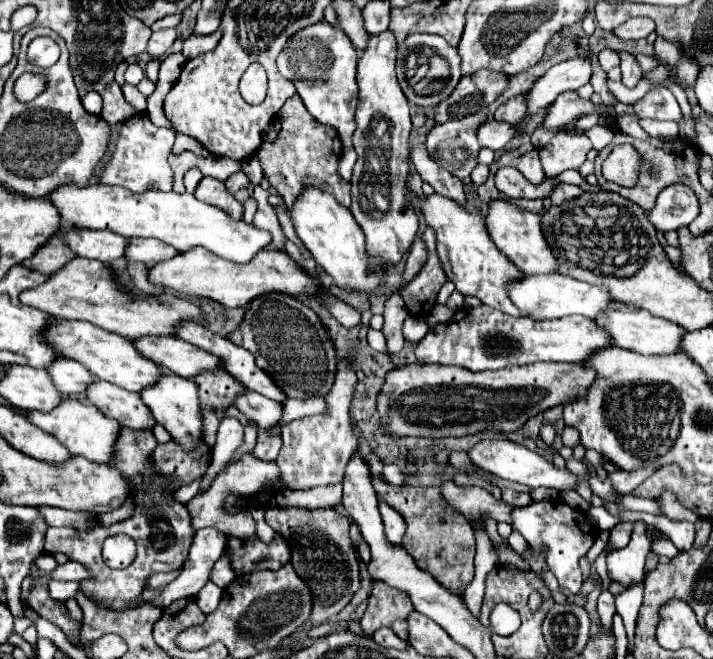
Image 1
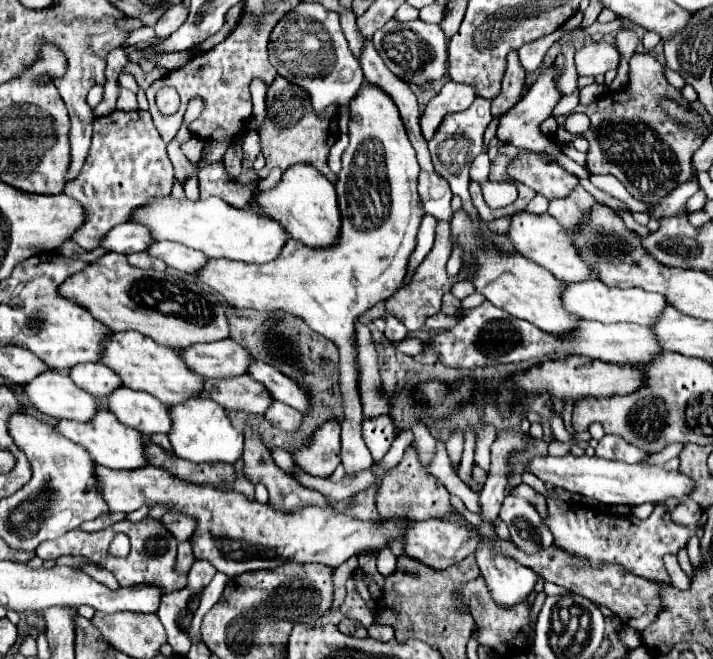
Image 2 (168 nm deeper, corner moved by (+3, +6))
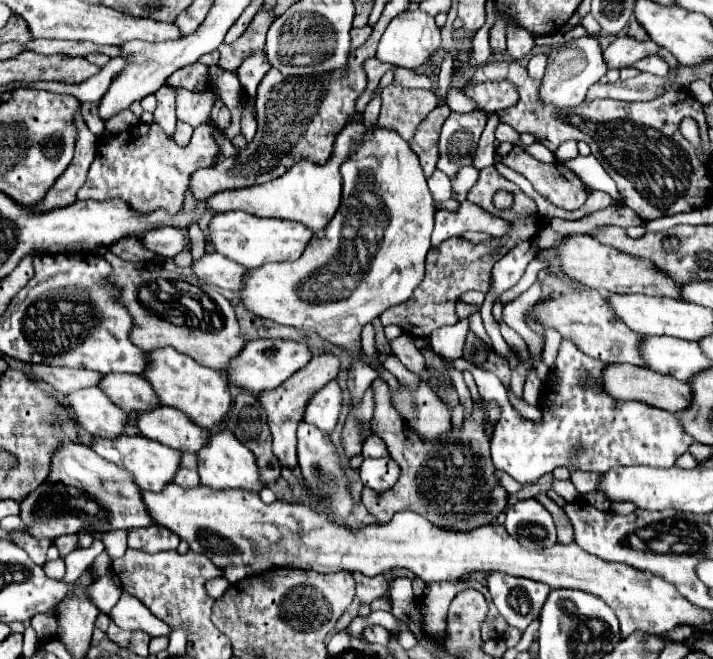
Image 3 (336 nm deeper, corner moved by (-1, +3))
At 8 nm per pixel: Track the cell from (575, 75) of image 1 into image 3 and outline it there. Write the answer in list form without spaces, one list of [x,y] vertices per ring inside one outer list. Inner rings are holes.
[[[621,36],[615,42],[611,42],[603,50],[603,60],[609,66],[609,70],[619,70],[623,66],[633,66],[635,62],[639,62],[641,58],[645,58],[649,54],[663,56],[671,68],[677,66],[677,60],[667,50],[661,50],[661,46],[657,46],[655,42],[651,42],[651,40],[637,42],[637,40],[627,38],[627,36]]]

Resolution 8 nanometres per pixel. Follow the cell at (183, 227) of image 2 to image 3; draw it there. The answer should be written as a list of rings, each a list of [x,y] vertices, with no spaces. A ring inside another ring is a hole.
[[[231,210],[231,212],[219,212],[213,214],[211,224],[209,224],[209,238],[207,244],[213,246],[215,252],[223,254],[225,258],[245,266],[245,268],[257,268],[267,262],[289,262],[297,260],[307,242],[311,240],[313,234],[305,230],[299,222],[289,222],[289,220],[273,220],[273,218],[257,218],[247,212]]]

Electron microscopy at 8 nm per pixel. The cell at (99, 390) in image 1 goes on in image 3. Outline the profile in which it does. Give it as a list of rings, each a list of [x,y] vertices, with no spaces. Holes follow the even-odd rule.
[[[155,406],[137,412],[137,428],[149,440],[157,440],[181,452],[197,452],[207,442],[207,430],[171,406]]]

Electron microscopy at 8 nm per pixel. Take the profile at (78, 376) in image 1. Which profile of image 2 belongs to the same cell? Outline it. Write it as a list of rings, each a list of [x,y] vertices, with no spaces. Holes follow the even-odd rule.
[[[81,363],[69,371],[69,377],[93,397],[107,397],[117,387],[123,387],[121,377],[103,363]]]

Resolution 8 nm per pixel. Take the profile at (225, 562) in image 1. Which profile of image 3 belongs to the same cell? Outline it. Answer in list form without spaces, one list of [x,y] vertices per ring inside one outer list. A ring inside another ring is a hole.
[[[223,576],[211,578],[211,580],[205,582],[205,590],[207,590],[207,594],[209,594],[213,600],[217,600],[227,588],[229,588],[229,582],[227,582]]]

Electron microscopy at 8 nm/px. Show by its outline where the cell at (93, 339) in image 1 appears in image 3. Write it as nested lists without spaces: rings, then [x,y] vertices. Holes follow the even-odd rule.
[[[169,346],[149,352],[149,362],[141,372],[141,376],[153,386],[161,404],[181,410],[201,428],[213,428],[229,414],[231,394],[229,394],[227,378],[217,370],[193,362],[193,358]]]

